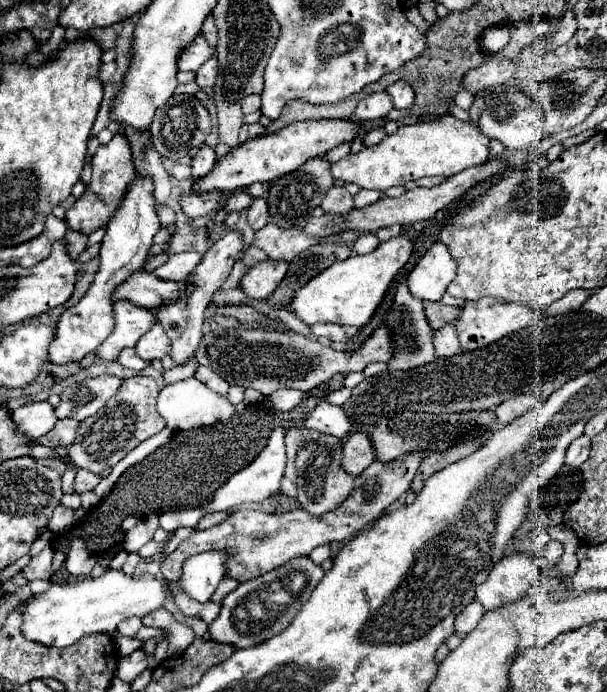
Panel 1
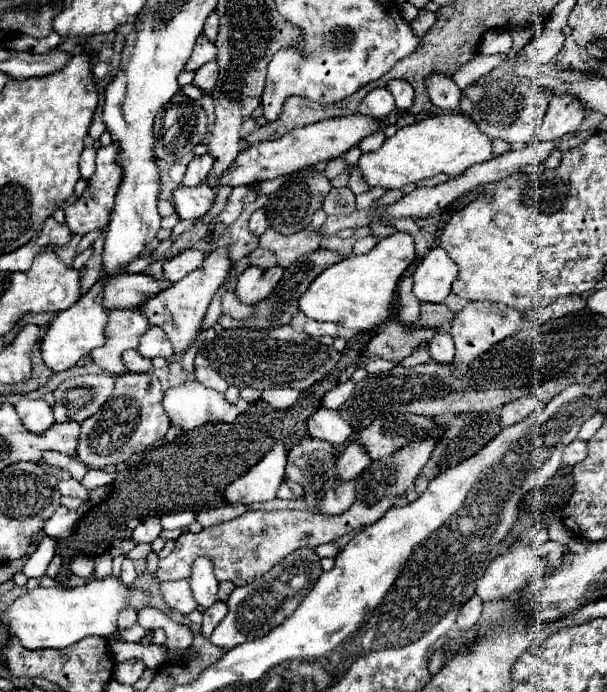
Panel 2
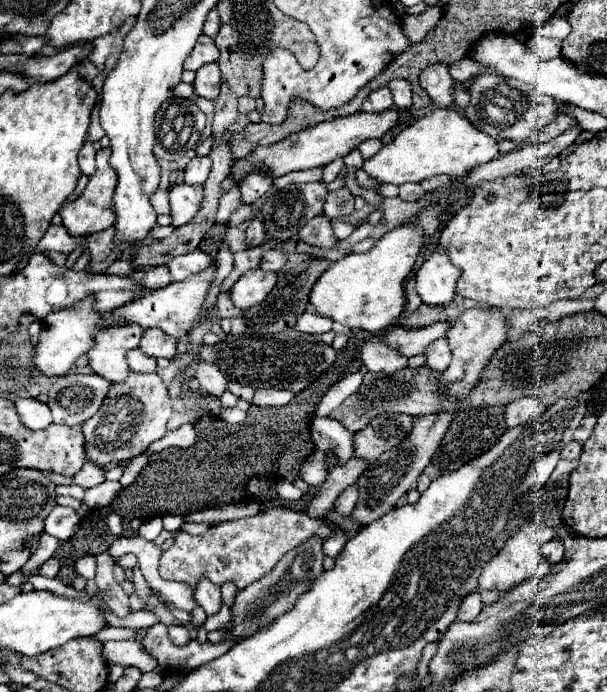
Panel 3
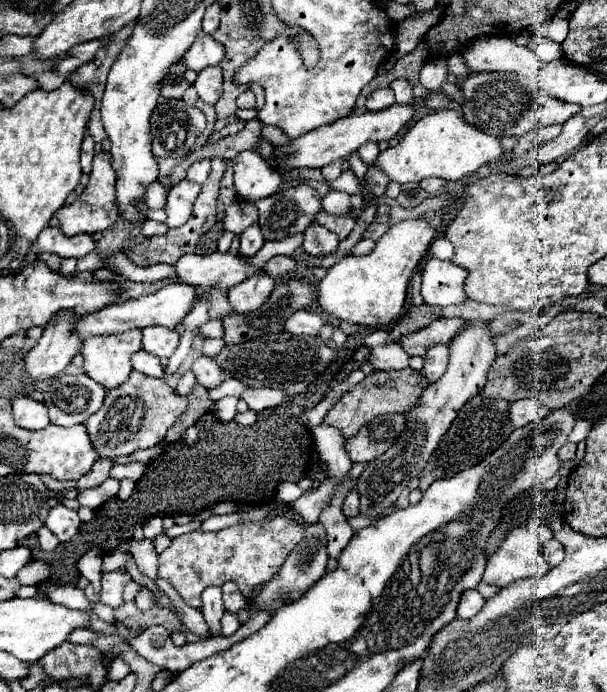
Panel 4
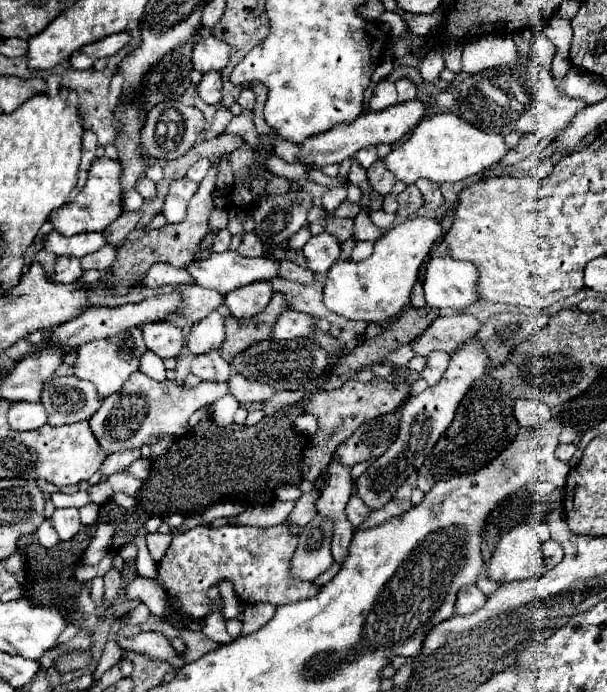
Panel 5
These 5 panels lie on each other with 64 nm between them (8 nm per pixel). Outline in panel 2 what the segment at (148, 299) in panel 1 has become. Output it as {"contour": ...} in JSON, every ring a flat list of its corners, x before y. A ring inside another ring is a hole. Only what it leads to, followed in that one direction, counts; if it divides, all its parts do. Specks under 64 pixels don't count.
{"contour":[[122,273,108,277,103,288,104,308,138,308,164,286,164,282,156,282,144,274]]}

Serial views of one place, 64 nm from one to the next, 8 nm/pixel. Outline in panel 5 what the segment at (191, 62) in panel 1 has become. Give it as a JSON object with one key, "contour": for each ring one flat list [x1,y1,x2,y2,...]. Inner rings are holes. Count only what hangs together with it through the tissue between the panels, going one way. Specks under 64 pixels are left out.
{"contour":[[212,34,198,38,196,46,194,46,194,56,192,56,192,64,194,70,204,74,204,72,222,72,228,64,230,58,230,48,228,44,224,44,222,40,216,40]]}

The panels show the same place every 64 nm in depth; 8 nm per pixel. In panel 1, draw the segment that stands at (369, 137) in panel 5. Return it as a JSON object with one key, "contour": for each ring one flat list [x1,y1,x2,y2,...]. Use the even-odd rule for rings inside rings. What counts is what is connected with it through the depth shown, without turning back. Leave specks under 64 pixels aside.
{"contour":[[314,120,314,122,290,124,276,134,256,136,256,138,244,142,232,154,224,156,224,160,220,160,208,176,204,176,200,182,196,182,196,192,204,192,204,190,232,192,240,186,250,186,254,182,276,180,288,172,294,172,296,168,300,168,304,162,308,162,314,156,326,156,332,148,346,144,346,142,354,142,354,138,358,138,360,134,364,134,360,122]]}

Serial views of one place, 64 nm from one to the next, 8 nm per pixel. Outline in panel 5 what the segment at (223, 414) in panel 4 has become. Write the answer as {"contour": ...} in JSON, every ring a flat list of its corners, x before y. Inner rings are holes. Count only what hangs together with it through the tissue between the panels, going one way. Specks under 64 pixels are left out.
{"contour":[[232,394,222,396,220,400,216,400,216,402,210,406,212,420,214,420,218,426,228,426,228,424,232,424,232,418,234,418,234,412,236,412,236,410,238,410,238,400,236,400]]}

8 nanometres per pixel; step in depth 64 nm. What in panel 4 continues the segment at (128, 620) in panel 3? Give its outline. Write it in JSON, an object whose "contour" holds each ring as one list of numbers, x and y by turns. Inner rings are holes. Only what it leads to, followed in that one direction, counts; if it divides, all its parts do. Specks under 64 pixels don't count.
{"contour":[[98,602,98,606,94,606,94,608,92,608,92,606,88,606,86,610,90,610,94,616,102,618,104,622,108,622,108,624,116,624,116,626,120,628,120,624,112,618,112,608,110,608,110,606,106,606,106,604,100,604,100,602]]}

